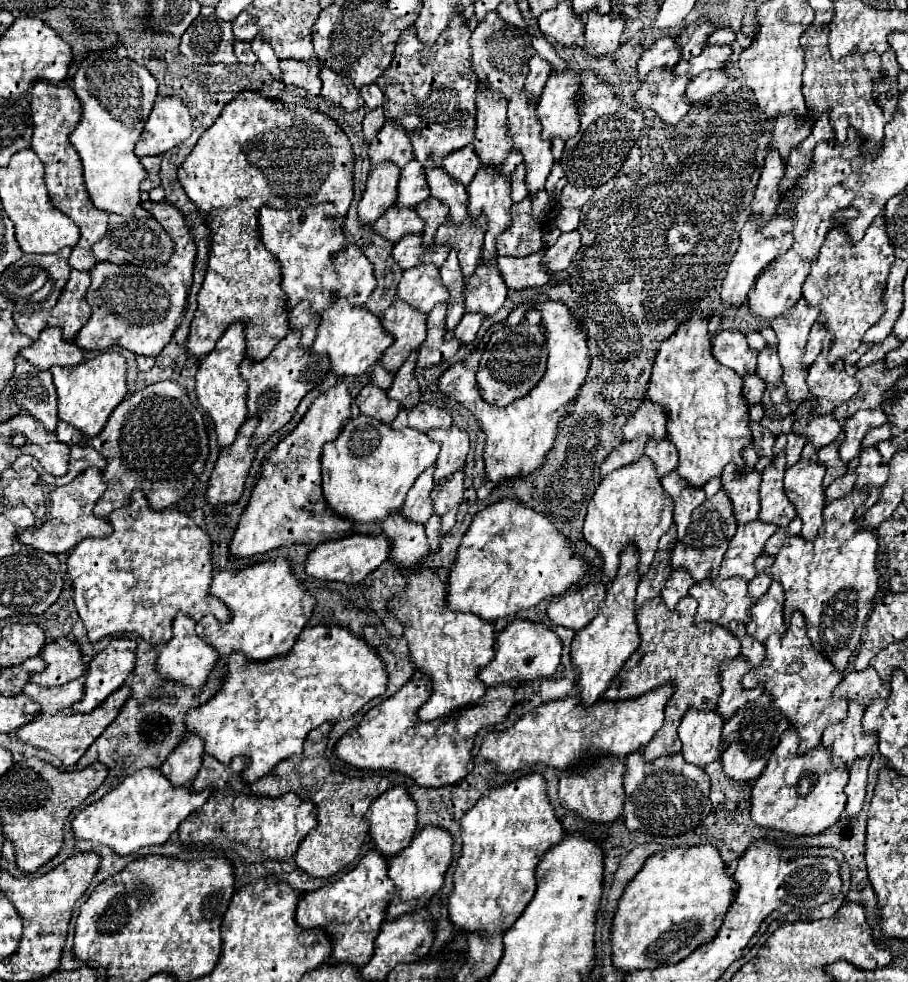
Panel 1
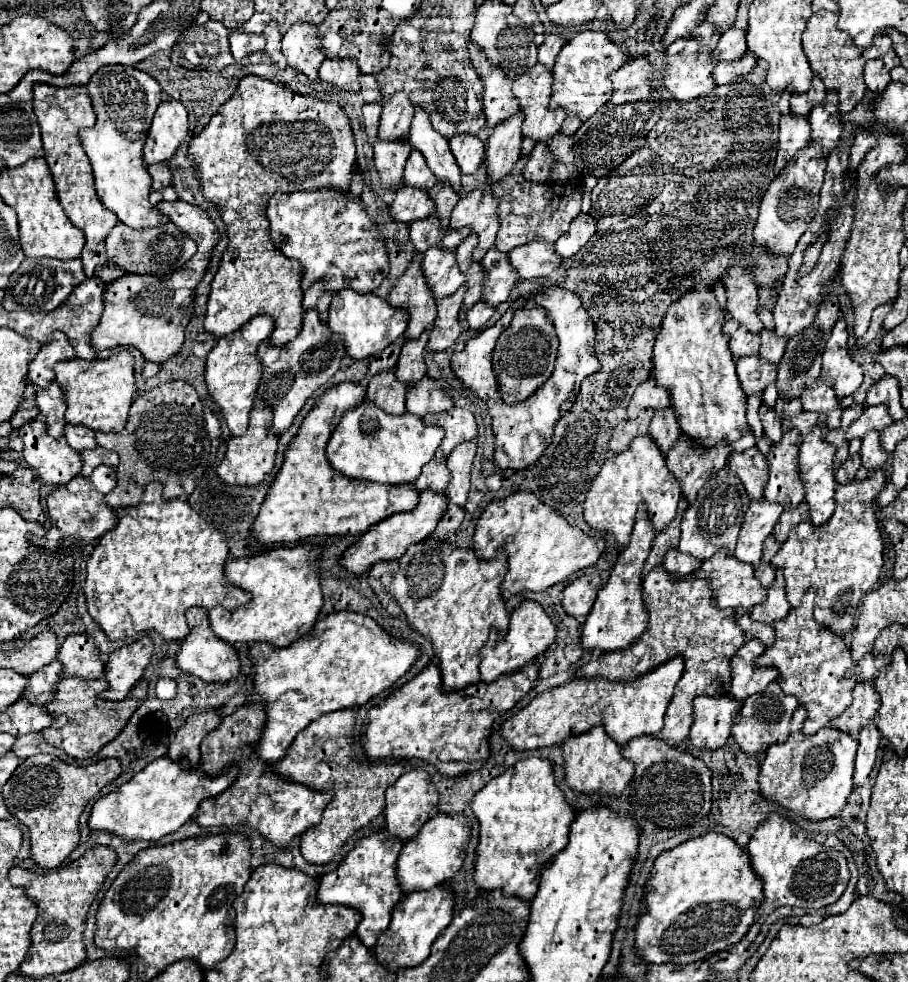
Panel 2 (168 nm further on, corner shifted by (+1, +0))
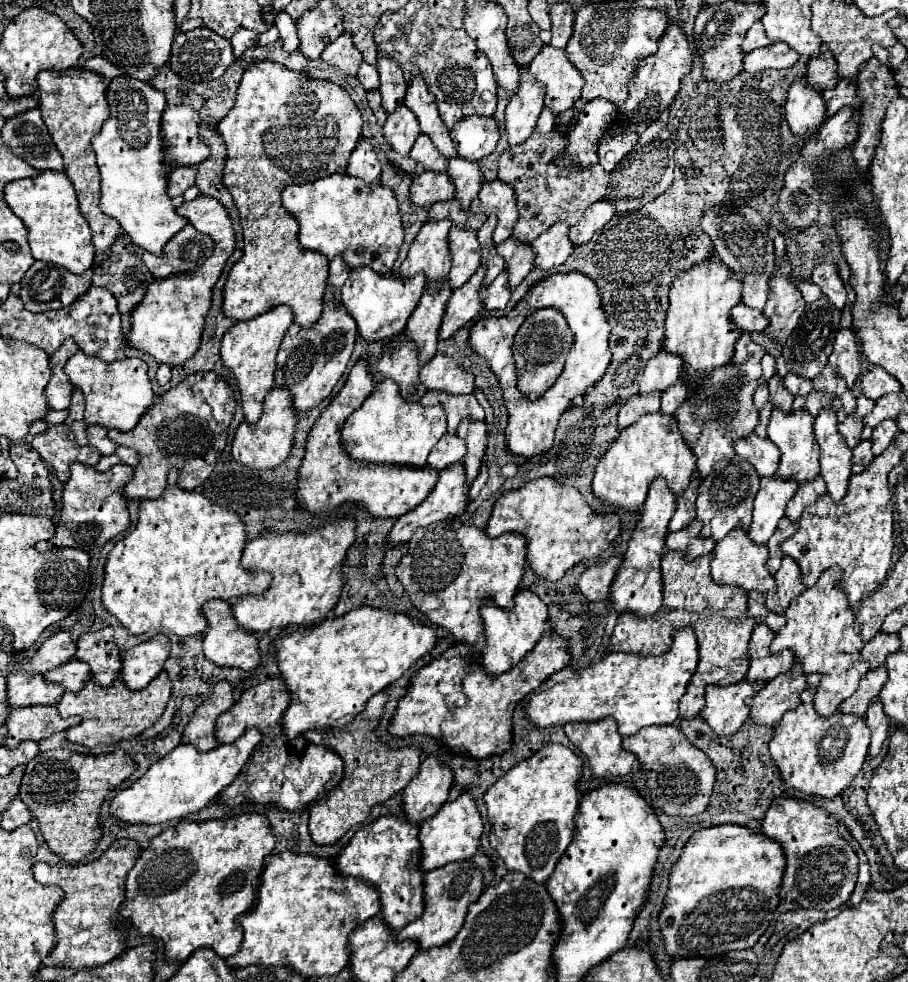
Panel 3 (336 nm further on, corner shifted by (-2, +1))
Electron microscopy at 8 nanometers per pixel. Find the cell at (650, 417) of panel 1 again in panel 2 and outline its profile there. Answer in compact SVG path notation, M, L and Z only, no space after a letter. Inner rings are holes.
M650 377L642 385L638 385L636 393L632 395L632 399L628 403L628 419L636 419L640 415L640 411L644 411L644 409L660 411L666 407L670 407L668 391L662 391L660 387L656 387L654 377Z

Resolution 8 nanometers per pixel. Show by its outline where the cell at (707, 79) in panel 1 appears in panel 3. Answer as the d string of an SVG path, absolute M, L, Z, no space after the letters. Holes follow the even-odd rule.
M775 42L771 46L753 50L745 54L743 70L747 72L763 72L769 68L789 68L799 60L799 54L787 42Z

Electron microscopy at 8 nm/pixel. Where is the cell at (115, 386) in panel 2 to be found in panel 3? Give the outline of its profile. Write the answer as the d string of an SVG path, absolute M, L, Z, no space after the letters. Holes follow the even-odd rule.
M77 352L69 358L65 374L71 384L85 394L85 422L101 424L105 428L119 428L129 432L137 426L141 416L155 404L155 392L151 388L151 378L147 374L147 364L139 358L123 358L115 362L103 362L85 352Z

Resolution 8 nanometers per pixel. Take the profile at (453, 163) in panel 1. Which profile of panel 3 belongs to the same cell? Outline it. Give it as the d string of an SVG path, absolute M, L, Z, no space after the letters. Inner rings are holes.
M477 114L461 118L449 132L457 154L471 162L479 162L491 154L499 142L497 120Z

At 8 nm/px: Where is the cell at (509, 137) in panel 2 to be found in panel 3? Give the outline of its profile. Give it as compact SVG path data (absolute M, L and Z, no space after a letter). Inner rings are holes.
M521 66L521 80L517 92L509 98L505 120L509 144L521 144L535 130L543 108L545 86L529 74L529 66Z

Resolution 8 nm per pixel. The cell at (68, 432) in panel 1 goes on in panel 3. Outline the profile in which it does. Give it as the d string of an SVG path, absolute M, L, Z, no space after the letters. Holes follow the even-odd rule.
M89 426L87 436L89 436L91 446L95 446L103 456L109 456L117 450L117 444L107 438L107 428L103 428L103 426Z

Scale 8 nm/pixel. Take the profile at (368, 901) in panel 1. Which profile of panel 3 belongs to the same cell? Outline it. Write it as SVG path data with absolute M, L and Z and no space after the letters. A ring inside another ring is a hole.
M381 816L375 822L367 824L347 844L347 848L337 858L337 870L341 876L355 876L371 882L381 898L381 918L391 926L391 930L401 930L405 924L413 922L423 914L425 908L425 890L423 890L423 870L419 868L421 860L421 842L417 838L419 824L399 816Z

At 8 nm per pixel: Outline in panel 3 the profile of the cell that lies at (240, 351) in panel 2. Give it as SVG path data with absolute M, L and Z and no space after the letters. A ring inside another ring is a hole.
M275 306L251 320L233 324L221 340L221 358L225 366L233 372L237 388L241 392L241 404L247 422L257 422L263 412L263 400L275 384L275 356L279 352L281 340L287 328L293 324L295 316L289 306Z

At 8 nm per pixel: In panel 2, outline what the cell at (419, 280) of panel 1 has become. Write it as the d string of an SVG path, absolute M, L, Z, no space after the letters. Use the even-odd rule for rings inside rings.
M432 247L424 253L422 273L436 299L450 297L458 291L458 287L464 285L464 275L454 263L454 253L440 251L438 247Z

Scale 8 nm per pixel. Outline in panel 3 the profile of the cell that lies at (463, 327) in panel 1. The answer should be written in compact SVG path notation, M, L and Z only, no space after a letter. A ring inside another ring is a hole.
M503 272L497 276L485 290L483 290L485 308L489 310L503 310L507 302L511 300L511 288L509 288L509 274Z

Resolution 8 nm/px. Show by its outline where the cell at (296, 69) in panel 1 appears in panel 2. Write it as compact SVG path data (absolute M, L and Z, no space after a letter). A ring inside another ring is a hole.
M294 23L282 37L282 53L290 69L304 73L310 81L318 81L318 67L326 55L320 49L316 25Z

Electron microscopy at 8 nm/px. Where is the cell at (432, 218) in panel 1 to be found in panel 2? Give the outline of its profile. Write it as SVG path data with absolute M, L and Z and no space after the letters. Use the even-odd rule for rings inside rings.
M436 183L430 191L428 191L428 197L434 201L436 205L436 217L440 219L442 227L448 225L450 221L450 211L454 209L456 201L460 199L458 193L450 191L450 187L446 187L446 183Z

